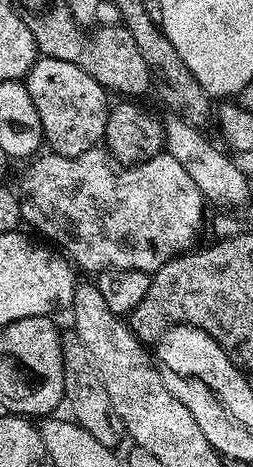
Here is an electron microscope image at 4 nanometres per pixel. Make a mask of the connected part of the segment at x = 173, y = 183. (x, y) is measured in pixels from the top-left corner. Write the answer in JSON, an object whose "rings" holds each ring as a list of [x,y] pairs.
{"rings":[[[98,146],[78,156],[41,154],[30,164],[33,165],[26,170],[25,181],[19,187],[22,221],[30,224],[35,231],[42,232],[46,237],[41,236],[46,241],[57,239],[56,247],[78,269],[86,268],[90,274],[101,272],[104,268],[130,268],[150,274],[157,272],[174,256],[192,249],[201,227],[204,224],[206,227],[207,201],[199,186],[195,186],[191,174],[187,174],[187,170],[183,170],[183,166],[171,155],[162,154],[141,164],[118,167],[108,151]]]}

